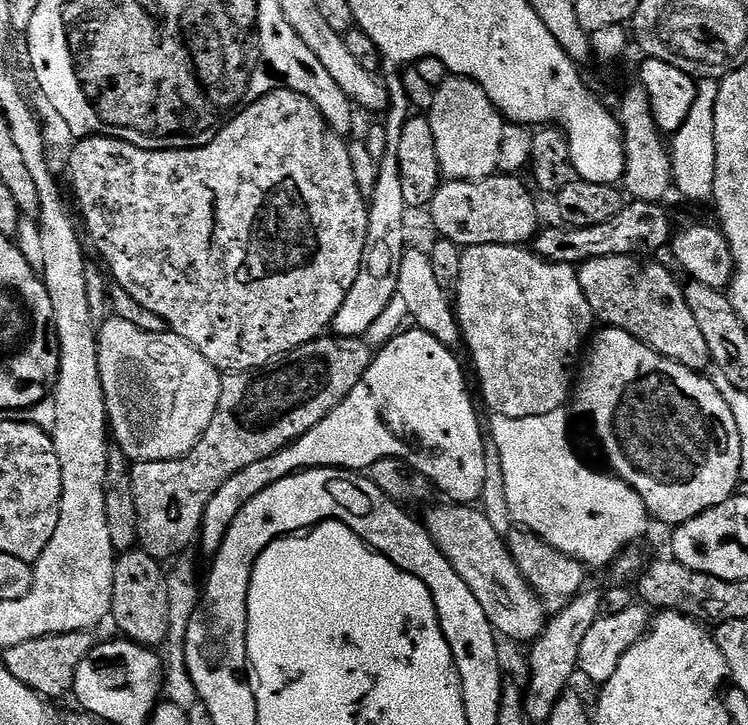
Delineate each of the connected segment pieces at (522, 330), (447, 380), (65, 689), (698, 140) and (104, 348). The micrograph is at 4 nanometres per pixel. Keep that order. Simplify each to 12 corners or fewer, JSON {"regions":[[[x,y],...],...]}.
{"regions":[[[464,248],[454,311],[489,413],[569,403],[592,307],[573,265]],[[418,327],[314,430],[210,498],[215,554],[250,498],[393,456],[457,504],[486,482],[457,353]],[[93,633],[3,649],[2,667],[45,698],[68,696]],[[720,80],[699,81],[670,140],[672,183],[712,200],[714,106]],[[98,328],[110,436],[132,462],[190,454],[220,369],[171,330]]]}

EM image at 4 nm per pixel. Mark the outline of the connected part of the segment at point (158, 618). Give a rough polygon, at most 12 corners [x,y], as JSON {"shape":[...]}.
{"shape":[[119,553],[110,620],[160,646],[170,630],[165,565]]}

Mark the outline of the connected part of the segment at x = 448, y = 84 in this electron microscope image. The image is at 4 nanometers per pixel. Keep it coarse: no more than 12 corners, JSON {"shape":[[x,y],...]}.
{"shape":[[449,75],[427,113],[440,171],[475,180],[500,167],[504,113]]}

